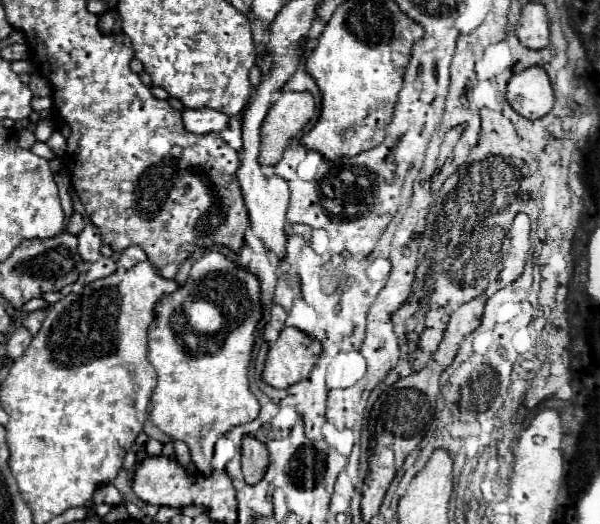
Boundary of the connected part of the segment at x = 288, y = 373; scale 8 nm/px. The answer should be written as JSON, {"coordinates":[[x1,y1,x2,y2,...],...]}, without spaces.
{"coordinates":[[297,328,281,330,277,342,271,344,265,366,263,382,273,388,285,388,307,378,321,354,321,344]]}

